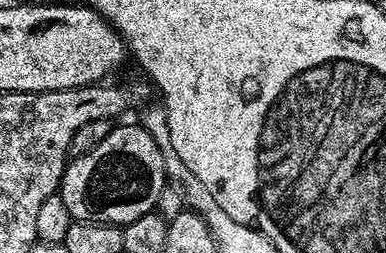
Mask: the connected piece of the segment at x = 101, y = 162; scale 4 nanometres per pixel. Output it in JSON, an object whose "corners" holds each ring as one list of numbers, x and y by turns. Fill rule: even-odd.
{"corners":[[127,123,124,127,112,126,110,133,96,147,89,149,89,153,71,159,64,166,63,179,57,193,61,201,65,201,65,209,69,209,72,220,80,223,112,223,124,228,137,221,137,217,158,208,161,193,169,183,163,154,151,134,142,125,132,123]]}

